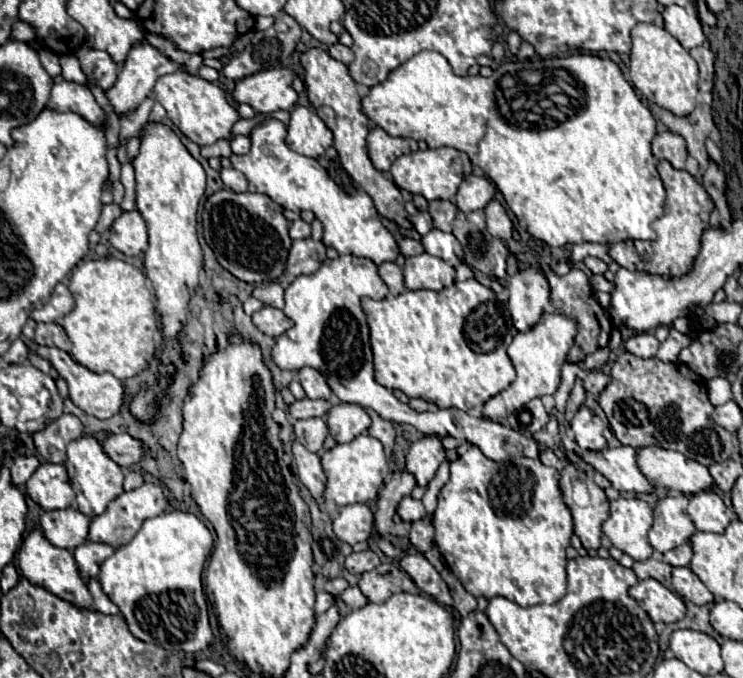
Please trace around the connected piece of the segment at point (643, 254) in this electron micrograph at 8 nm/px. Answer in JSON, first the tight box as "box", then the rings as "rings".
{"box":[610,159,714,279],"rings":[[[664,159],[658,161],[658,173],[666,189],[664,215],[656,225],[654,241],[622,241],[610,247],[610,257],[624,269],[630,271],[646,271],[650,275],[660,275],[664,279],[678,279],[692,271],[694,259],[700,251],[700,239],[704,229],[708,227],[710,211],[714,209],[714,201],[706,193],[706,189],[688,173],[670,167]]]}

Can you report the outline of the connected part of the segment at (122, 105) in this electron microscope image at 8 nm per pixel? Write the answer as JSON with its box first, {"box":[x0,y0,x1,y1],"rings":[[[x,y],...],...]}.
{"box":[106,41,184,115],"rings":[[[136,41],[134,45],[138,45],[138,47],[130,49],[128,61],[124,63],[124,67],[122,67],[122,71],[120,71],[114,87],[106,93],[106,97],[110,99],[110,103],[112,103],[112,107],[114,107],[114,111],[118,115],[134,111],[152,93],[152,87],[154,87],[154,83],[156,83],[158,77],[162,77],[166,73],[176,73],[176,71],[184,69],[180,63],[174,63],[170,57],[162,55],[156,47],[152,47],[146,41]]]}

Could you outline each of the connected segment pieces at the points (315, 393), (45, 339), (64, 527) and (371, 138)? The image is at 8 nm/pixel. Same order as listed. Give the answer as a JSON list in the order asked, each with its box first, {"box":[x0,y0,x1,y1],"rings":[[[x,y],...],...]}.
[{"box":[298,367,332,401],"rings":[[[312,367],[300,369],[298,371],[298,381],[304,387],[308,399],[326,399],[326,401],[330,401],[332,391],[330,391],[326,379],[318,371],[314,371]]]},{"box":[34,323,70,351],"rings":[[[38,323],[34,341],[40,343],[40,345],[48,345],[48,347],[58,347],[62,351],[70,351],[70,341],[68,341],[64,329],[58,323]]]},{"box":[40,507,90,551],"rings":[[[68,507],[60,511],[46,511],[40,515],[42,535],[56,547],[74,551],[88,537],[90,519],[78,509]]]},{"box":[368,127,418,171],"rings":[[[374,127],[368,133],[368,153],[378,171],[388,171],[390,165],[406,153],[418,151],[418,143],[414,139],[390,137],[384,129]]]}]

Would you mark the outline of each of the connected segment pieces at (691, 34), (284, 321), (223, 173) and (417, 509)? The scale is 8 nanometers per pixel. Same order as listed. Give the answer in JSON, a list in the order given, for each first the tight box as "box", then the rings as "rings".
[{"box":[662,5,706,49],"rings":[[[670,5],[664,9],[662,17],[664,17],[664,29],[674,39],[678,39],[678,43],[684,49],[694,49],[706,41],[698,15],[688,13],[684,7]]]},{"box":[252,307,294,337],"rings":[[[262,307],[258,313],[252,315],[252,321],[254,325],[270,335],[270,337],[280,337],[282,333],[286,333],[294,323],[290,323],[290,319],[282,313],[282,309],[276,309],[276,307]]]},{"box":[220,167,248,193],"rings":[[[224,167],[224,169],[220,169],[220,179],[224,181],[226,187],[230,187],[230,189],[236,191],[236,193],[242,193],[242,191],[248,189],[246,177],[244,177],[240,171],[236,171],[234,167]]]},{"box":[398,497,426,523],"rings":[[[406,497],[406,499],[400,501],[398,513],[400,513],[400,517],[402,517],[404,521],[410,521],[410,523],[416,521],[416,519],[422,519],[422,517],[426,515],[422,501],[416,501],[416,499],[412,499],[412,497]]]}]

